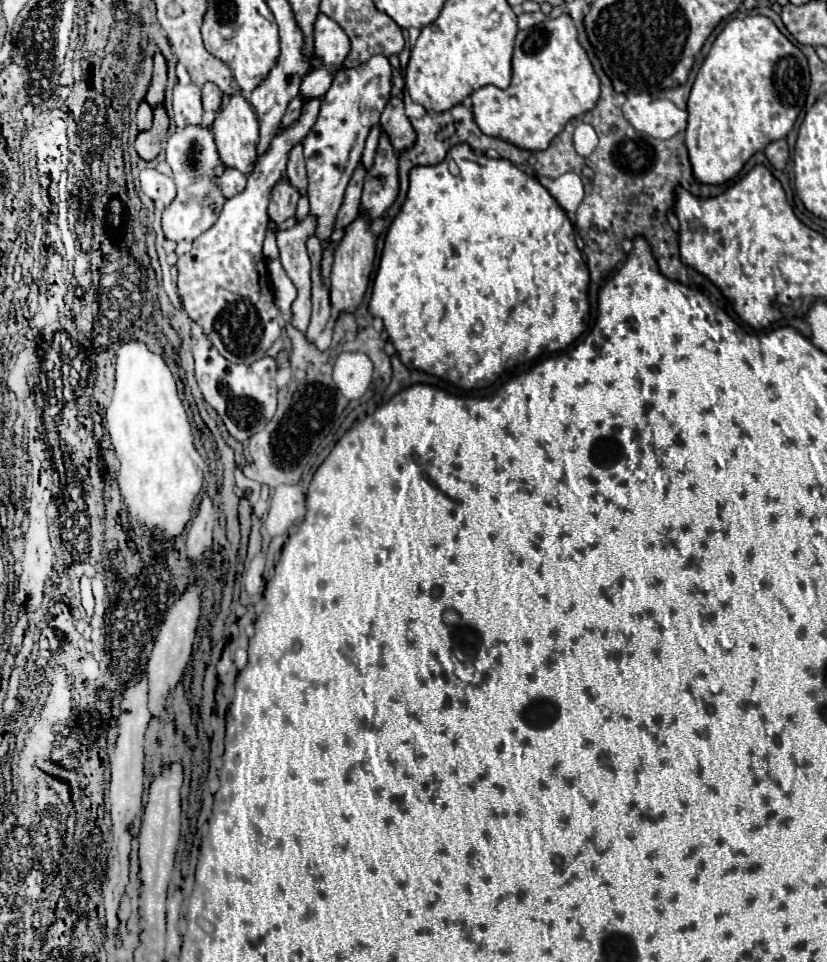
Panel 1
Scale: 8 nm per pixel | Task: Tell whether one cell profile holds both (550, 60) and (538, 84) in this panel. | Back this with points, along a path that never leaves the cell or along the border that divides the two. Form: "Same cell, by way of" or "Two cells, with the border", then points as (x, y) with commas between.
Same cell, by way of (541, 74)

